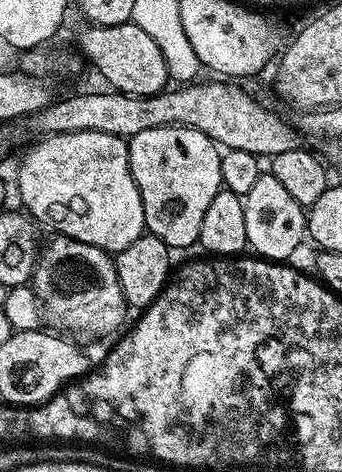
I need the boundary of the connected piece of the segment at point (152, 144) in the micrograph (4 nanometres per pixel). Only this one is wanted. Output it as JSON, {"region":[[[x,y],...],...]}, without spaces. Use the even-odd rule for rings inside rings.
{"region":[[[174,126],[143,130],[143,134],[132,136],[128,146],[129,165],[143,202],[146,229],[161,239],[170,250],[196,245],[199,241],[199,226],[203,226],[203,214],[207,214],[207,206],[211,206],[211,198],[215,198],[215,194],[223,188],[221,152],[218,145],[199,130]]]}

